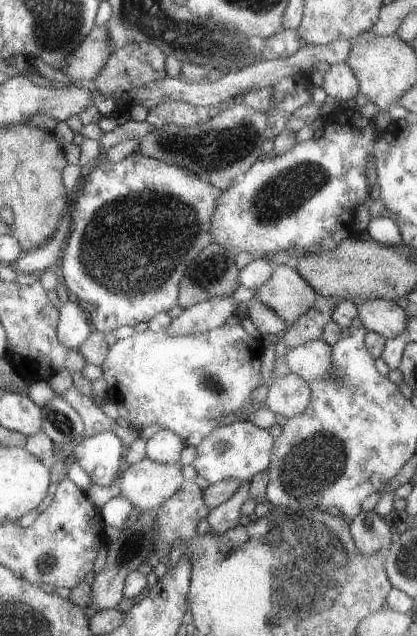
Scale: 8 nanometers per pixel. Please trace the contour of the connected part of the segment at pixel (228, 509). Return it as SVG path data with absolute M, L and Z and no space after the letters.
M242 481L239 489L232 496L209 510L205 518L206 522L208 522L210 533L220 534L239 524L239 508L242 502L250 497L247 491L248 485L249 481Z

